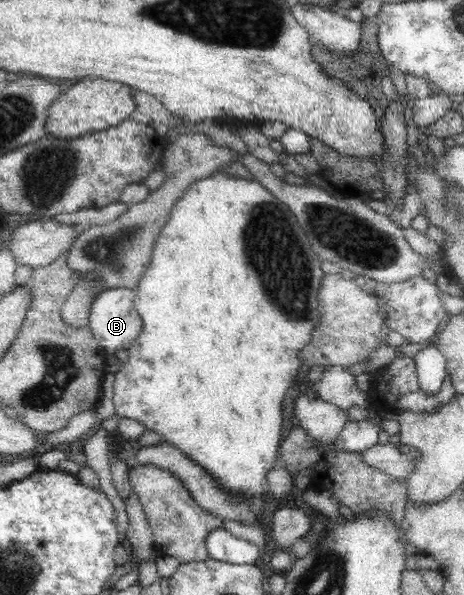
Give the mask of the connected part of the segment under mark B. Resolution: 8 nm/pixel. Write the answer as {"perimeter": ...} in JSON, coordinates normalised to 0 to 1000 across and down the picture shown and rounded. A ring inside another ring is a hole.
{"perimeter":[[[272,484],[228,486],[216,491],[203,504],[192,529],[192,550],[226,597],[246,595],[254,587],[276,588],[289,570],[302,561],[306,534],[302,534],[302,528],[291,518],[293,494],[293,489]]]}

